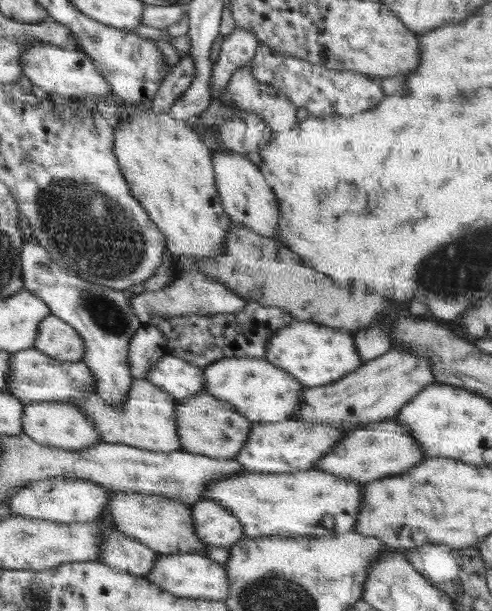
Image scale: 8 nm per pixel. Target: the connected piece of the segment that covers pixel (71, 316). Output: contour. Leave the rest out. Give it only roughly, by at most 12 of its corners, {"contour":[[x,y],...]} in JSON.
{"contour":[[34,239],[23,288],[82,335],[97,393],[121,407],[142,323],[131,296],[72,275]]}

